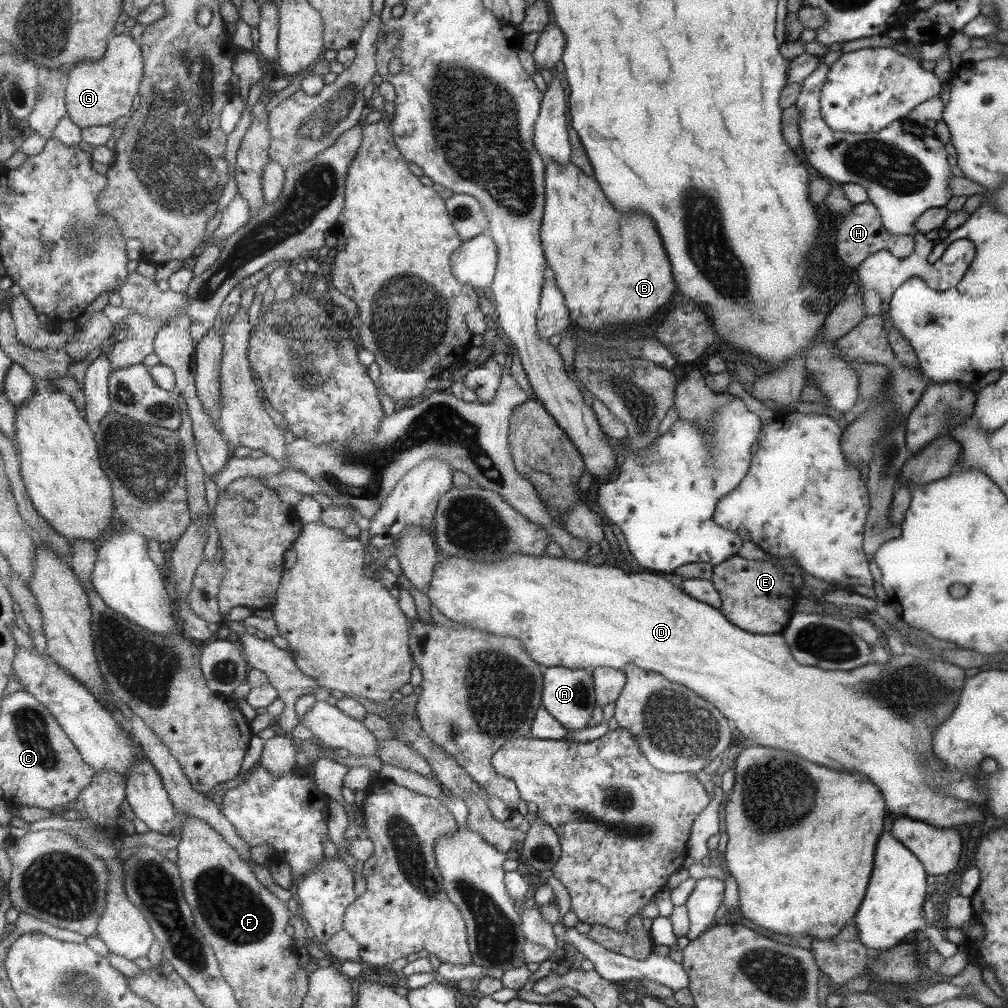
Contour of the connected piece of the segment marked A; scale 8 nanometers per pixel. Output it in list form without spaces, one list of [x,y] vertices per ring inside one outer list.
[[[553,666],[545,668],[543,708],[563,728],[579,729],[593,722],[593,707],[597,706],[596,686],[593,686],[591,671],[585,668],[563,668]]]

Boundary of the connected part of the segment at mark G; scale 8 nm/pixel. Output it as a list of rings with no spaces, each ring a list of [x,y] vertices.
[[[114,35],[104,58],[97,61],[81,61],[69,72],[66,85],[68,116],[82,129],[94,126],[120,124],[129,115],[129,108],[137,94],[141,80],[141,52],[131,36]]]

